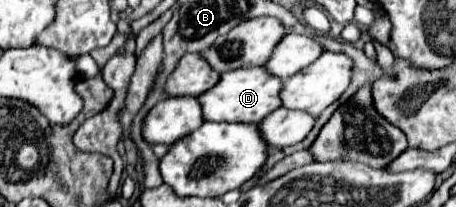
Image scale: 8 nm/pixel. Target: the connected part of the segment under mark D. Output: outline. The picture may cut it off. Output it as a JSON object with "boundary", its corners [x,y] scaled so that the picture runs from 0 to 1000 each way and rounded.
{"boundary":[[[550,329],[550,338],[507,338],[502,357],[485,357],[480,396],[454,435],[450,454],[432,464],[445,580],[454,589],[533,589],[533,599],[564,599],[572,570],[581,570],[590,541],[616,512],[612,435],[621,396],[607,367],[586,357],[577,329]]]}

